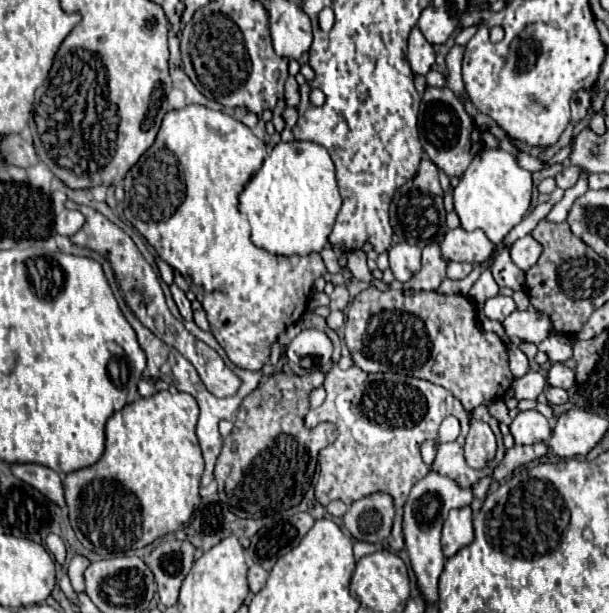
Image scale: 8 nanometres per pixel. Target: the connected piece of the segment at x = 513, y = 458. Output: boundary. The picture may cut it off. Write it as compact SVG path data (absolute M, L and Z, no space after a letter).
M535 444L531 446L514 445L506 451L500 465L495 468L492 476L496 481L502 481L512 475L512 472L535 458L540 458L548 452L548 446Z

